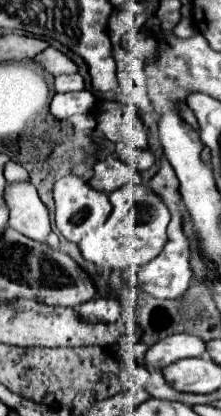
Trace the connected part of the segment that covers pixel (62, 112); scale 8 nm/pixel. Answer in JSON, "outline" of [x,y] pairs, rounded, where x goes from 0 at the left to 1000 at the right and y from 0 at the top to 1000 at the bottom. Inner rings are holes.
{"outline":[[[394,216],[249,226],[231,240],[231,274],[258,288],[312,284],[330,274],[412,274],[430,264],[430,231]]]}

